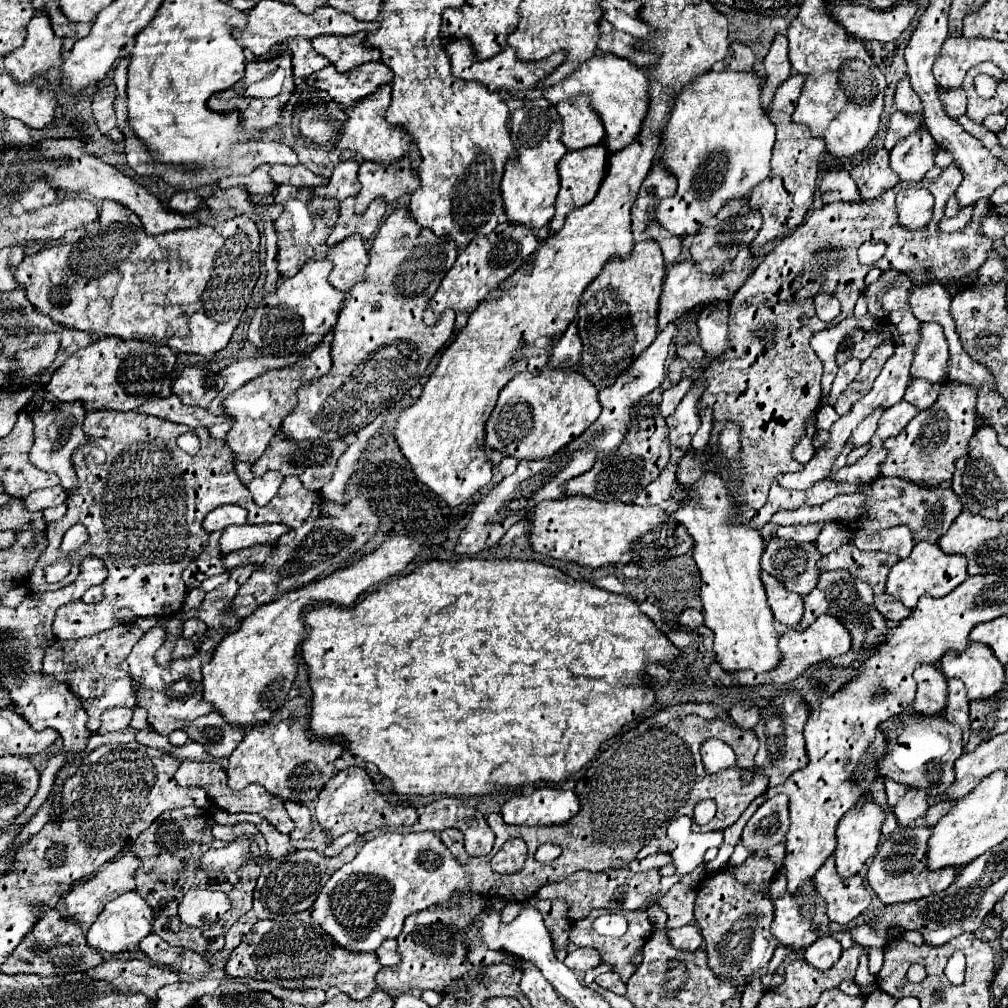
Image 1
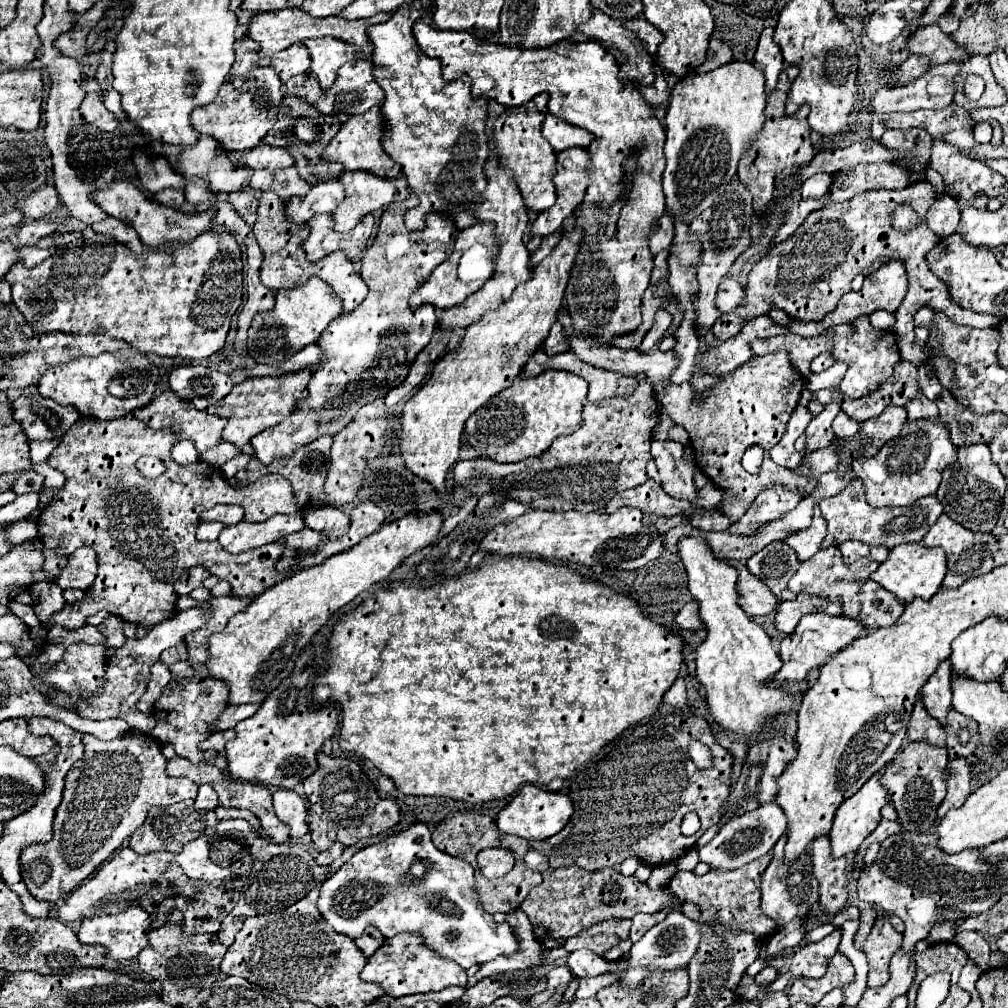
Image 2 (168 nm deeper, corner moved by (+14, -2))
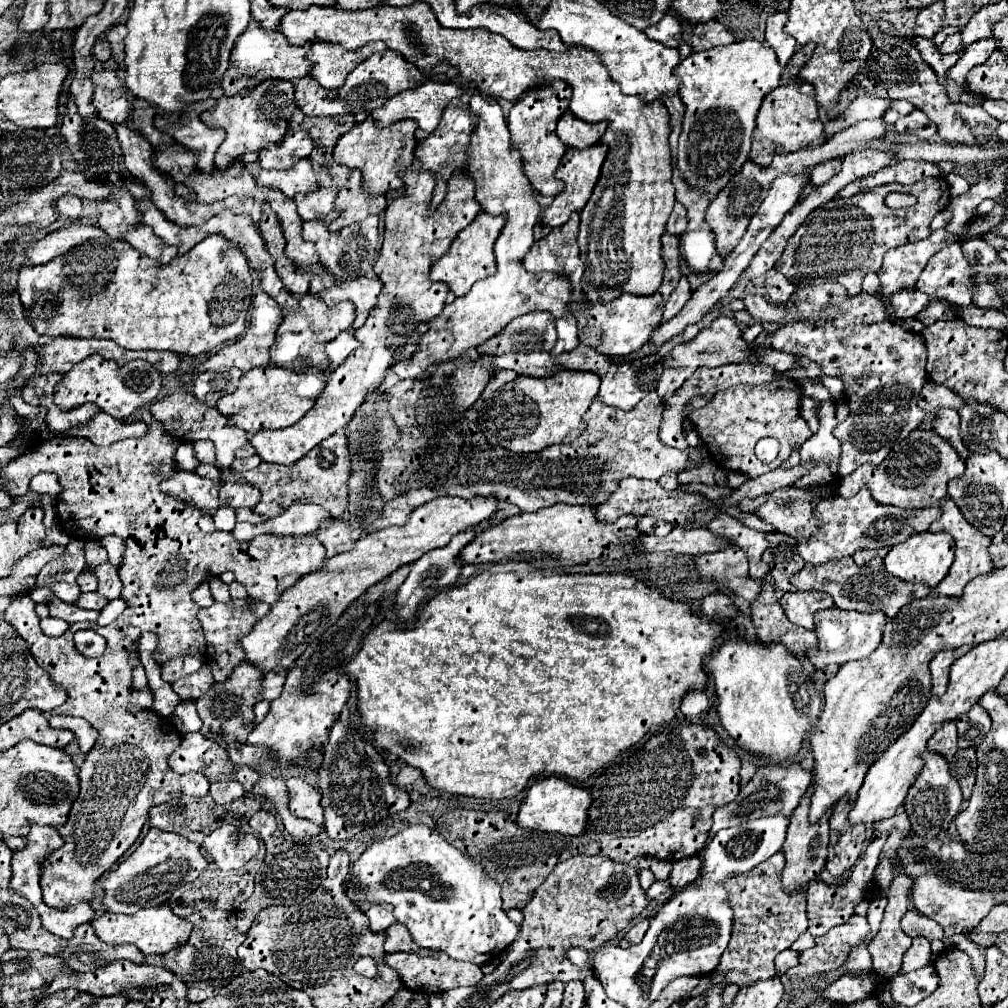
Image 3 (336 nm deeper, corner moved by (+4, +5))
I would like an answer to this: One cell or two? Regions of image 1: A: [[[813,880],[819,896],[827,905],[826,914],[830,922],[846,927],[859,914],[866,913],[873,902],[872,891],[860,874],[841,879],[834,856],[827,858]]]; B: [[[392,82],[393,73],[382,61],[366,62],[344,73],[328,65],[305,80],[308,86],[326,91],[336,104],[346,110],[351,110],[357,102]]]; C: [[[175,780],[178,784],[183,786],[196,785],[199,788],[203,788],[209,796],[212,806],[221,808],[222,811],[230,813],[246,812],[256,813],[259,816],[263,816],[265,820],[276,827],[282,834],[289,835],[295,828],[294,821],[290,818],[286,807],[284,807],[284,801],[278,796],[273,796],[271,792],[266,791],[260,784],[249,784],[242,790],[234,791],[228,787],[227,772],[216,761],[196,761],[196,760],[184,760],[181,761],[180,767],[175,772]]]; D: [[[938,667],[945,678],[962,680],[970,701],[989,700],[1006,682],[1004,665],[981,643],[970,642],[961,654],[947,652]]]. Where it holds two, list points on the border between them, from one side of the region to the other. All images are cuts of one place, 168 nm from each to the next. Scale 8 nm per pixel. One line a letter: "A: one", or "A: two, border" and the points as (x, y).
A: one
B: one
C: one
D: one

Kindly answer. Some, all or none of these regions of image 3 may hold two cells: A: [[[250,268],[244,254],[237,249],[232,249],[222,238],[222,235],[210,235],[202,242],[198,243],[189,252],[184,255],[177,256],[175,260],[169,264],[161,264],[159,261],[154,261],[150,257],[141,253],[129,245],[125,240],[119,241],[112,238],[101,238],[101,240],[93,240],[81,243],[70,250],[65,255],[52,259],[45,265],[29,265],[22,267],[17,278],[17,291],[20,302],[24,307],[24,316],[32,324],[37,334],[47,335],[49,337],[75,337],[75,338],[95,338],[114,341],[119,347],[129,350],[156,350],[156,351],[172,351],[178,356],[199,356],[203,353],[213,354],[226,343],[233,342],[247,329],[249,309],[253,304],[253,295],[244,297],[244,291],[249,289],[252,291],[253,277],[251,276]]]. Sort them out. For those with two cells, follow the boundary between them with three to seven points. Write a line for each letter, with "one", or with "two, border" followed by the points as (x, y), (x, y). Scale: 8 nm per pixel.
A: one

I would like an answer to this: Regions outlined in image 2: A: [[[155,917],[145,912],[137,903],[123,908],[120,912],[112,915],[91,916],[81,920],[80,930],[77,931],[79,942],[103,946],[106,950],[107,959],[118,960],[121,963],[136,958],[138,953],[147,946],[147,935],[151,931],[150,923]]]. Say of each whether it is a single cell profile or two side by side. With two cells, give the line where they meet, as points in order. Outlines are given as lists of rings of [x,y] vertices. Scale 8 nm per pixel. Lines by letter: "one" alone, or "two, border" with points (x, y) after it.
A: one

